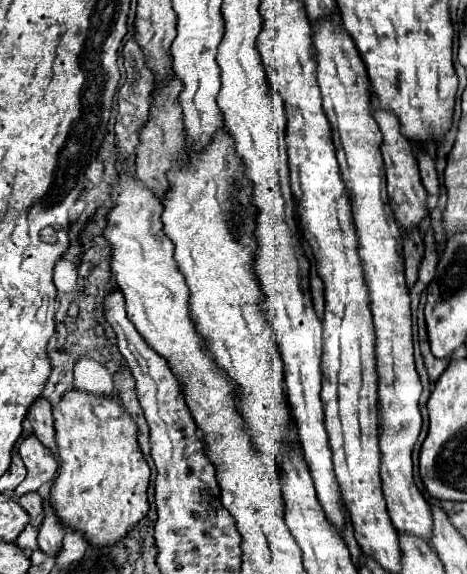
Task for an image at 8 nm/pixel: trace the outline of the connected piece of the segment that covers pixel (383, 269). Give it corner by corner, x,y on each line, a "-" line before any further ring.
336,26
336,30
320,30
320,38
314,38
314,48
318,60
318,82
324,100
322,106
334,132
340,170
344,170
344,178
348,178
348,190
352,190
354,224
360,240
358,244
364,262
364,278
368,278
370,284
370,302
376,326
376,372
382,424
380,450
384,466
380,474
384,482
388,514
400,534
408,534
432,544
432,510
414,484
410,458
412,446
416,444
422,428
422,416
418,408
422,384
412,358
412,316
410,296
404,282
402,230
396,224
386,194
386,178
380,156
382,134
376,126
376,120
372,118
370,80
348,32
344,30
344,38
340,38
340,26

